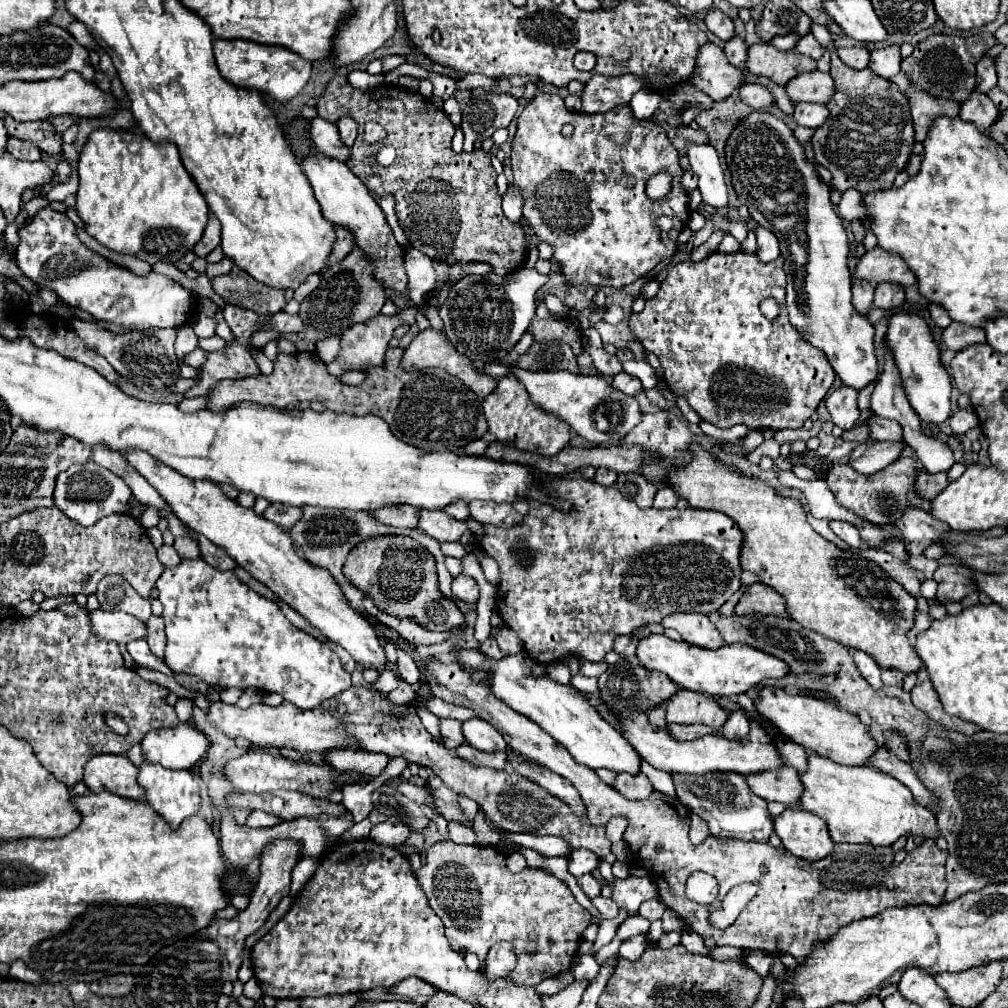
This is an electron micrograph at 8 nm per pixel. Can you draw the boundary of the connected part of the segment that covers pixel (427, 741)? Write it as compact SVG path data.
M351 686L343 692L339 692L335 698L329 698L327 702L323 702L323 706L317 706L315 710L299 710L297 706L291 706L291 702L283 702L277 708L267 706L267 704L253 704L247 710L241 710L239 706L229 706L223 702L213 702L211 710L209 710L209 720L221 728L227 736L231 738L247 738L249 742L253 742L259 748L291 748L297 752L331 752L331 750L339 750L343 746L359 746L361 750L367 752L379 752L385 754L389 758L401 756L407 762L431 768L453 792L457 794L465 794L471 800L475 800L483 810L489 822L493 822L497 828L503 828L507 832L523 832L523 834L533 834L533 836L559 836L563 838L571 850L579 850L579 848L587 848L591 852L603 854L607 852L607 848L611 846L609 838L605 836L605 828L603 826L593 826L589 822L589 818L585 816L577 816L563 800L555 798L553 794L549 794L547 790L543 790L541 786L535 786L533 782L527 782L527 778L519 778L519 774L515 774L515 770L511 770L509 766L505 766L505 770L495 770L495 768L487 768L487 766L475 766L471 762L465 762L463 758L459 758L453 750L443 748L421 724L415 706L411 704L393 704L389 702L385 696L375 694L373 690L365 688L365 686Z

